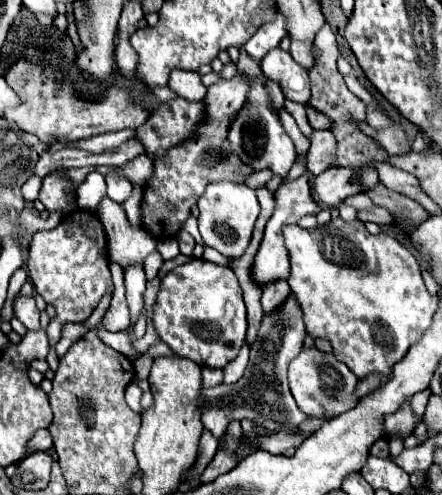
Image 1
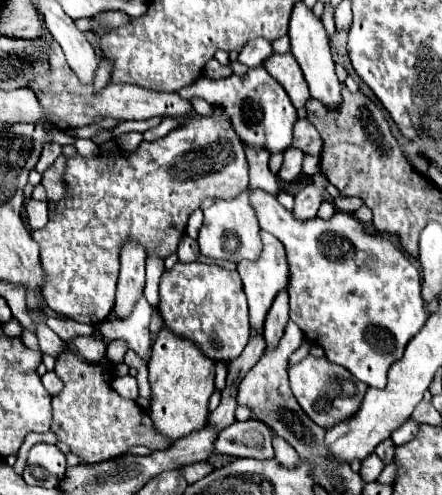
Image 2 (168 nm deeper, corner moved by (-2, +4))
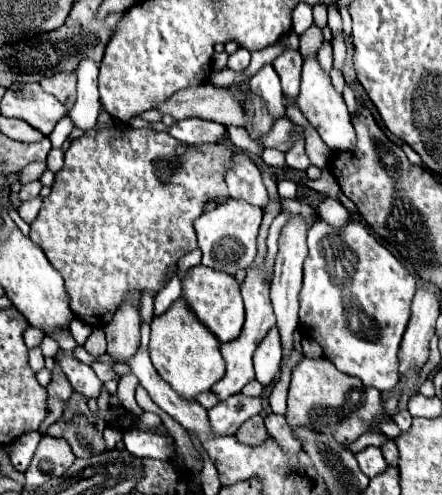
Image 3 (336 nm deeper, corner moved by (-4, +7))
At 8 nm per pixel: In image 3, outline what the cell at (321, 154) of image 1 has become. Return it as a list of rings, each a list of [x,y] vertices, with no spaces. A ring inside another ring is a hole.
[[[280,118],[274,122],[270,134],[266,134],[262,142],[266,148],[276,148],[276,150],[288,152],[298,140],[306,140],[304,128],[290,122],[288,118]]]

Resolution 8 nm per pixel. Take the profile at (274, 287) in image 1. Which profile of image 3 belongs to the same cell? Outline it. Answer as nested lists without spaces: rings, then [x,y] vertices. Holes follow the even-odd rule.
[[[274,326],[254,352],[256,380],[262,386],[268,386],[274,382],[274,378],[280,372],[280,360],[282,360],[282,344],[280,344],[280,334],[276,332],[276,326]]]

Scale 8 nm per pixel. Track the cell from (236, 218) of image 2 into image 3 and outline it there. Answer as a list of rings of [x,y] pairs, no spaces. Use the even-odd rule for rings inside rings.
[[[228,198],[214,210],[202,214],[194,222],[198,234],[198,246],[202,250],[202,264],[228,274],[236,274],[238,270],[248,268],[258,252],[260,222],[262,222],[262,208],[252,206],[246,200],[234,200],[234,198]]]

